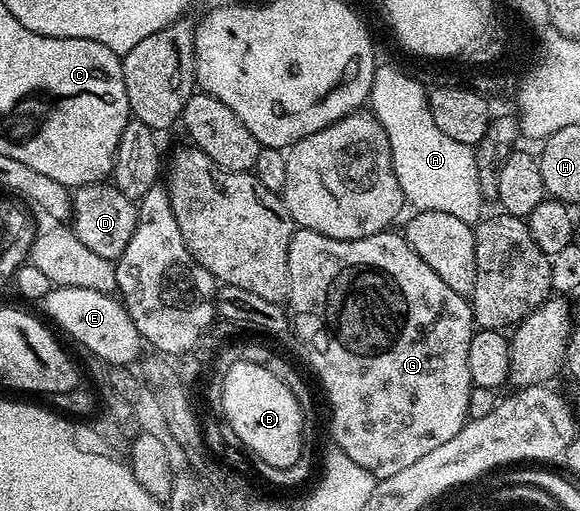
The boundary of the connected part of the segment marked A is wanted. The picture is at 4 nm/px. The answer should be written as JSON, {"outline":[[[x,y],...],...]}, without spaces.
{"outline":[[[378,65],[373,71],[368,109],[383,124],[383,132],[387,132],[387,140],[391,144],[391,160],[395,168],[395,176],[399,180],[399,188],[403,192],[406,203],[414,211],[430,210],[431,212],[451,212],[451,216],[459,216],[459,220],[473,224],[482,217],[481,202],[483,195],[477,171],[477,155],[474,147],[459,144],[459,140],[451,140],[435,124],[435,116],[431,116],[429,96],[426,87],[421,87],[417,78],[412,78],[405,70],[397,66]]]}

